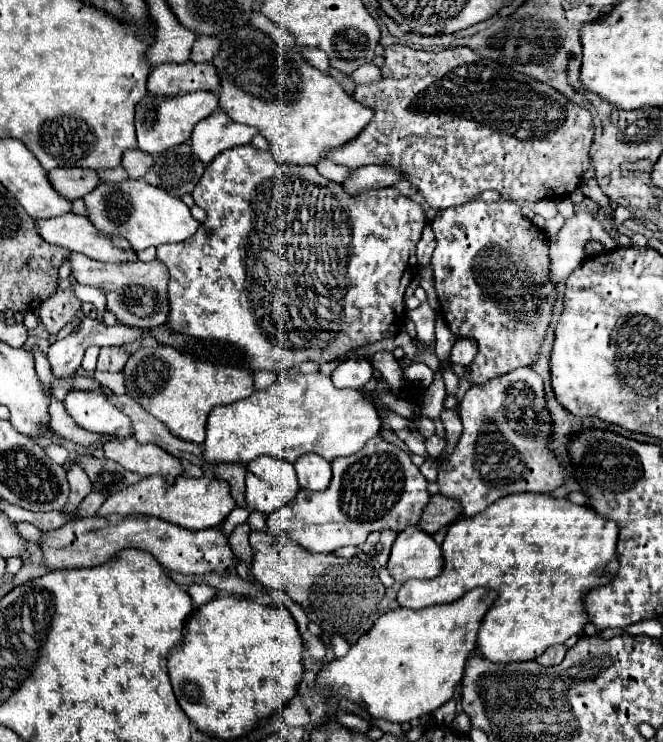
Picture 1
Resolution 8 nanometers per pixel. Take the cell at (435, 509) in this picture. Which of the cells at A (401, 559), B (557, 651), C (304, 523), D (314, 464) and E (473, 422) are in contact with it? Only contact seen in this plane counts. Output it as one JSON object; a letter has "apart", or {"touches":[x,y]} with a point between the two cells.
{"A":{"touches":[425,531]},"B":"apart","C":{"touches":[423,510]},"D":"apart","E":{"touches":[456,499]}}

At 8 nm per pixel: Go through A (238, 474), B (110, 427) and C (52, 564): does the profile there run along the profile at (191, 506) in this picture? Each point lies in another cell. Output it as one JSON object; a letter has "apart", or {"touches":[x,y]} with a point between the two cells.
{"A":{"touches":[230,488]},"B":"apart","C":{"touches":[158,518]}}

